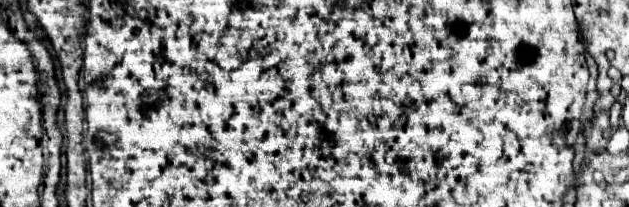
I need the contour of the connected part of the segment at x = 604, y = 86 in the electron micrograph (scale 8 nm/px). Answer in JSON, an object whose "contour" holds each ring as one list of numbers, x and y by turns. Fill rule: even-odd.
{"contour":[[600,63,600,73,598,73,598,93,608,93,608,91,610,91,612,79,608,77,606,69,608,69,608,65,602,65,602,63]]}

